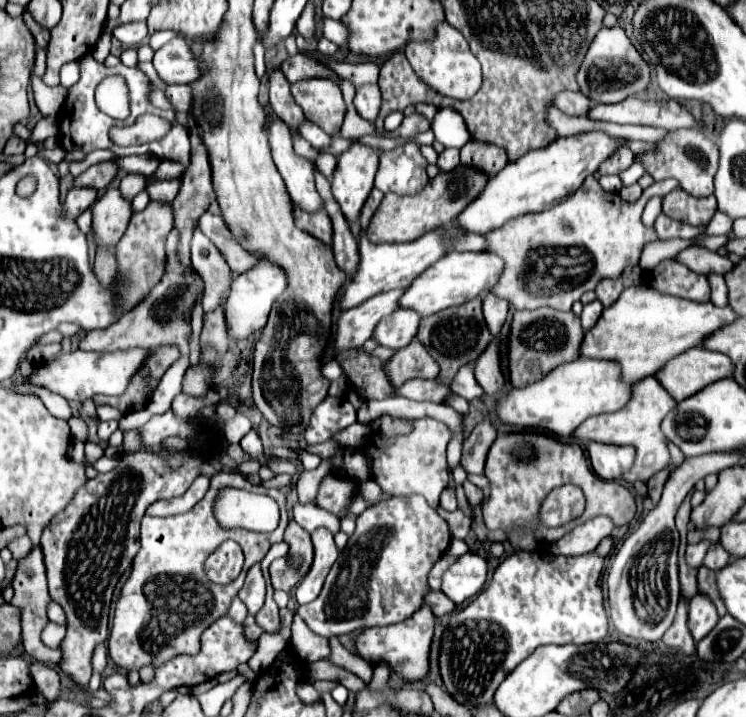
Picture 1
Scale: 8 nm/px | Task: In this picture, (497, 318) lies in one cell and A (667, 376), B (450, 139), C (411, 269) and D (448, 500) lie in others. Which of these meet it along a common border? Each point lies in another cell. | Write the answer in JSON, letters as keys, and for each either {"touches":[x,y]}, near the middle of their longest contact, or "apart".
{"A":"apart","B":"apart","C":"apart","D":"apart"}

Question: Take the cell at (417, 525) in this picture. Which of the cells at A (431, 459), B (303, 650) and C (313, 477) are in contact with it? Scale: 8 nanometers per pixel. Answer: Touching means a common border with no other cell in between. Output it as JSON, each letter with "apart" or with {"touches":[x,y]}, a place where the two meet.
{"A":{"touches":[414,494]},"B":{"touches":[308,626]},"C":"apart"}

